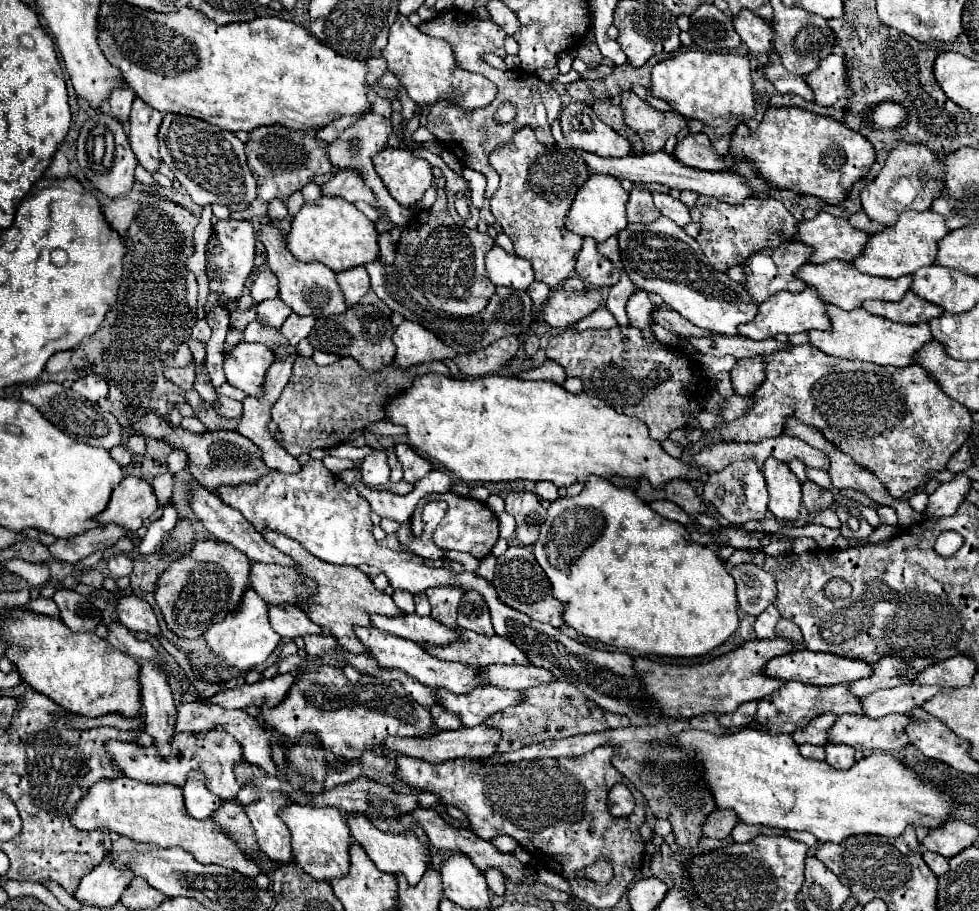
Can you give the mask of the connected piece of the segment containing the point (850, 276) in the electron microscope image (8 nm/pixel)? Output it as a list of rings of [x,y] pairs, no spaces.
[[[829,260],[825,264],[805,264],[799,272],[795,272],[795,276],[799,276],[803,282],[807,282],[809,286],[817,288],[817,292],[821,292],[821,296],[843,308],[843,310],[855,310],[861,308],[865,300],[887,300],[887,302],[899,302],[905,298],[907,290],[913,284],[913,276],[901,276],[901,278],[877,278],[877,276],[869,276],[863,272],[857,272],[857,268],[851,262],[841,262],[841,260]]]

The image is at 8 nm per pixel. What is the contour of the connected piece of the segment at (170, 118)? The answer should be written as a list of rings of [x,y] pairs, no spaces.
[[[167,114],[159,128],[159,144],[161,160],[171,168],[195,204],[223,204],[229,210],[245,210],[257,198],[257,184],[247,166],[243,142],[235,134],[197,118]]]

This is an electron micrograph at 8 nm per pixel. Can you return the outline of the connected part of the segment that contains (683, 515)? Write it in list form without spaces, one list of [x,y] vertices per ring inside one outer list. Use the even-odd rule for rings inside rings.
[[[655,500],[649,504],[651,510],[655,510],[657,514],[661,514],[663,518],[669,518],[669,520],[675,520],[683,526],[687,526],[691,522],[691,518],[687,516],[687,512],[683,512],[683,508],[679,508],[677,504],[669,502],[669,500]]]

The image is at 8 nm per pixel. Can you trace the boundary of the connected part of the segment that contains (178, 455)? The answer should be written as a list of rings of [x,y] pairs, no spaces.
[[[175,450],[171,456],[169,456],[169,472],[171,474],[177,474],[177,472],[181,472],[181,470],[187,470],[189,468],[189,460],[187,460],[187,454],[185,454],[185,450]]]

